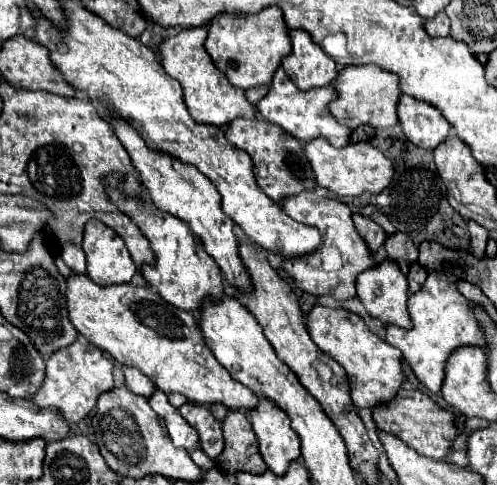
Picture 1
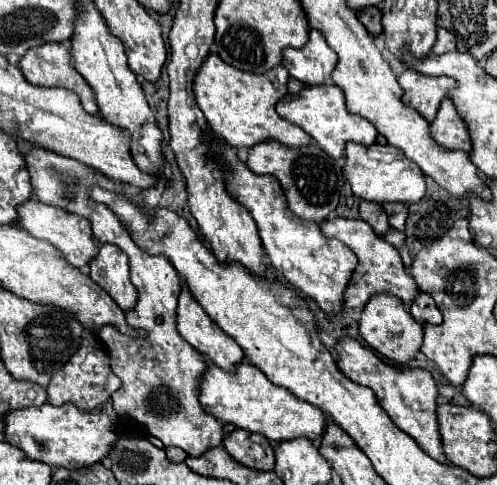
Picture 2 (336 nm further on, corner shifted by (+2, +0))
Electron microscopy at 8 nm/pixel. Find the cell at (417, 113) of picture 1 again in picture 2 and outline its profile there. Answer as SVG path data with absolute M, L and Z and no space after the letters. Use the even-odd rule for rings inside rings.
M449 97L443 99L439 113L437 113L435 121L431 123L431 137L447 149L461 149L465 153L471 151L471 137L469 137L467 125L459 117L459 113Z

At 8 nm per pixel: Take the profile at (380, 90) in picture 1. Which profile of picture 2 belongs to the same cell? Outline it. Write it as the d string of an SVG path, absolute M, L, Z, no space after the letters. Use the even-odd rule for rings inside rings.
M405 69L399 75L399 85L405 91L403 103L425 115L425 119L431 123L439 111L441 101L457 83L449 77L427 77L415 69Z

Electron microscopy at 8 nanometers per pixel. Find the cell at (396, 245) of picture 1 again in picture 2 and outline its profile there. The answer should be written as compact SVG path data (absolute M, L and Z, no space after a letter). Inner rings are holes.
M389 229L389 231L387 231L387 235L385 235L385 241L387 241L387 243L391 243L393 247L397 247L397 251L399 251L399 253L401 253L401 257L403 257L405 267L409 267L411 257L409 257L409 253L407 253L405 233L401 233L401 231L397 231L397 229Z

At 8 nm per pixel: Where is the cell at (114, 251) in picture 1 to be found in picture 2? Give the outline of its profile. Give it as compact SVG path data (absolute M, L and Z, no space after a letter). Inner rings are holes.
M101 245L97 257L91 261L89 277L105 289L111 299L123 309L131 311L137 303L137 289L129 279L129 257L115 245Z

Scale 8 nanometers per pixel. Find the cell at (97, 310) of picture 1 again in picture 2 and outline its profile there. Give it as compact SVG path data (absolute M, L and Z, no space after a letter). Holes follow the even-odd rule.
M239 363L233 375L209 365L201 383L199 399L203 409L207 413L213 413L213 417L217 417L219 421L233 423L235 427L245 429L249 433L261 433L275 443L297 437L307 437L311 441L319 439L323 437L327 425L323 411L319 411L317 407L309 407L309 403L297 399L287 389L273 385L267 375L251 363Z

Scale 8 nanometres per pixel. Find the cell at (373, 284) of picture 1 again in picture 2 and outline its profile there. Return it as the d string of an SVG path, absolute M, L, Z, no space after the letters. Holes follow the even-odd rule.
M373 295L373 299L363 307L359 319L359 333L373 351L381 353L397 365L407 365L409 361L413 361L423 343L423 327L415 323L401 299L393 295Z

